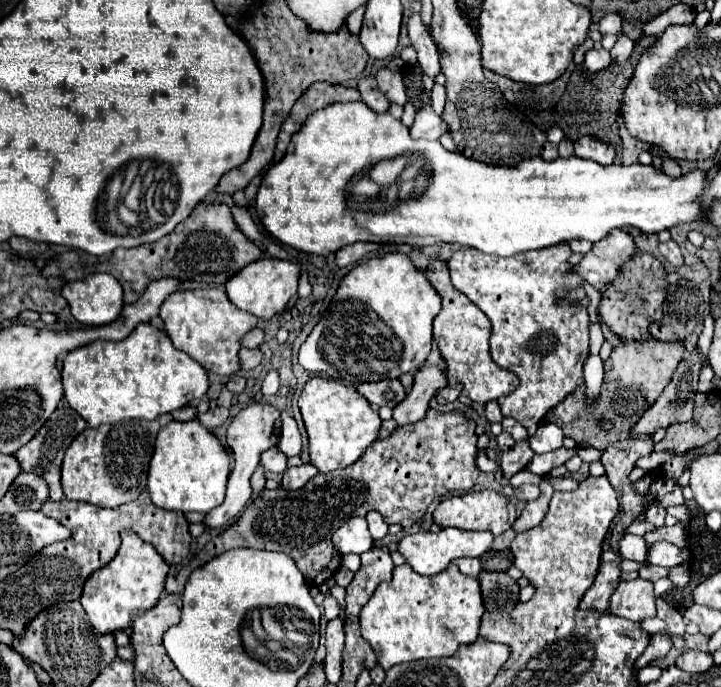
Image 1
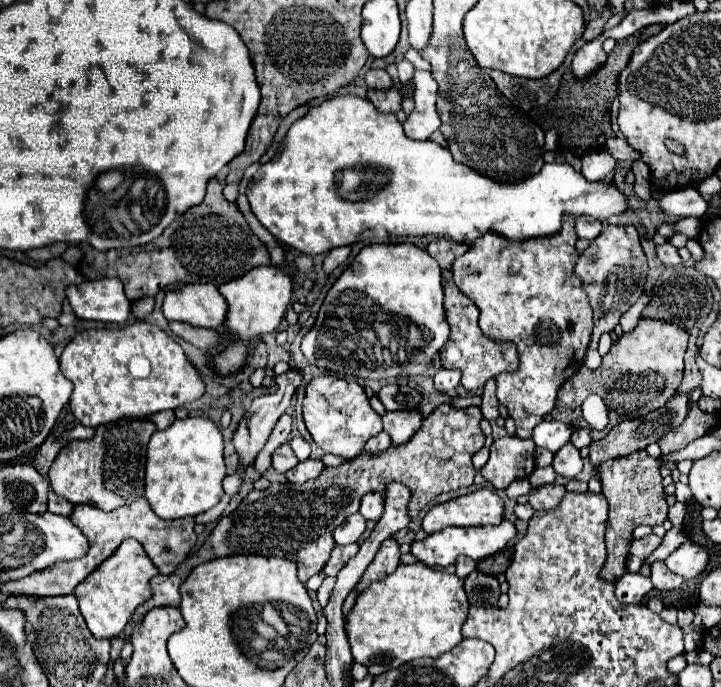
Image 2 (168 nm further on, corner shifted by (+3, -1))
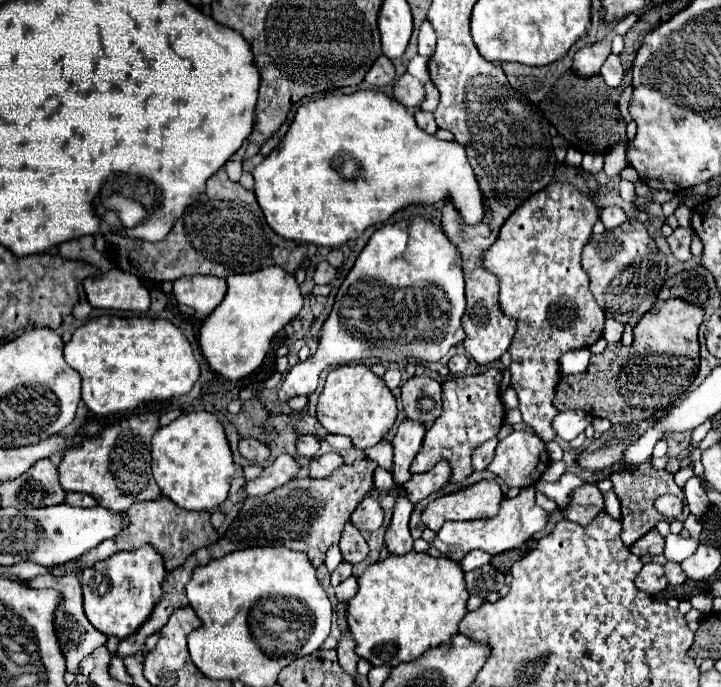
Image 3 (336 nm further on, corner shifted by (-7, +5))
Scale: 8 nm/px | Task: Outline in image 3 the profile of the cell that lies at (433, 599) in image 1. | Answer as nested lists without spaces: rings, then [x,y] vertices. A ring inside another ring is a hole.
[[[410,552],[406,556],[388,556],[384,562],[376,562],[366,568],[358,578],[358,594],[348,602],[346,620],[356,640],[356,654],[366,658],[372,666],[398,666],[402,662],[416,660],[430,648],[450,644],[458,634],[458,624],[466,616],[468,592],[464,586],[464,570],[450,558],[434,558],[428,554]]]

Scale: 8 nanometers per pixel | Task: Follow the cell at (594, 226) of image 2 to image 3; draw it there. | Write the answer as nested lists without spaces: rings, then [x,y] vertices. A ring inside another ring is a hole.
[[[606,206],[600,210],[600,220],[606,228],[616,228],[622,222],[626,222],[628,216],[624,214],[624,210],[620,206]]]

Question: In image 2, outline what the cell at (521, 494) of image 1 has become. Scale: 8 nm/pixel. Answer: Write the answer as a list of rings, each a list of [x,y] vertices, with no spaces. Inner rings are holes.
[[[548,484],[542,488],[534,488],[530,494],[530,504],[534,506],[534,510],[554,510],[562,502],[566,488],[558,484]]]

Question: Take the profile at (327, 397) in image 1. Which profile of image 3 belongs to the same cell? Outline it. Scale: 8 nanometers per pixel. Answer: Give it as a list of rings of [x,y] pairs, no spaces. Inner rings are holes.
[[[362,364],[340,366],[326,378],[324,390],[318,398],[316,418],[330,434],[348,436],[356,448],[364,450],[378,444],[392,428],[396,420],[396,400],[386,388],[384,380],[372,374],[370,368]]]

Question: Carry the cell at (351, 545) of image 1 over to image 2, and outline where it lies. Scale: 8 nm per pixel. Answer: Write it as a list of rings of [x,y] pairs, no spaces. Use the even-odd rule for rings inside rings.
[[[356,512],[356,514],[348,516],[346,522],[342,522],[334,530],[334,540],[336,540],[336,544],[346,546],[346,544],[358,542],[360,536],[364,534],[364,530],[366,530],[366,520],[364,520],[364,516],[360,512]]]

